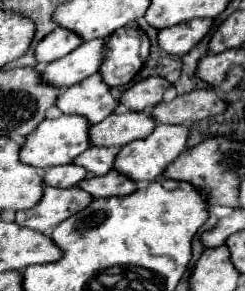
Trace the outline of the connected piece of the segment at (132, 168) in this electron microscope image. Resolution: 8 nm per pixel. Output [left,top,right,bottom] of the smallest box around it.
[113,124,189,182]

